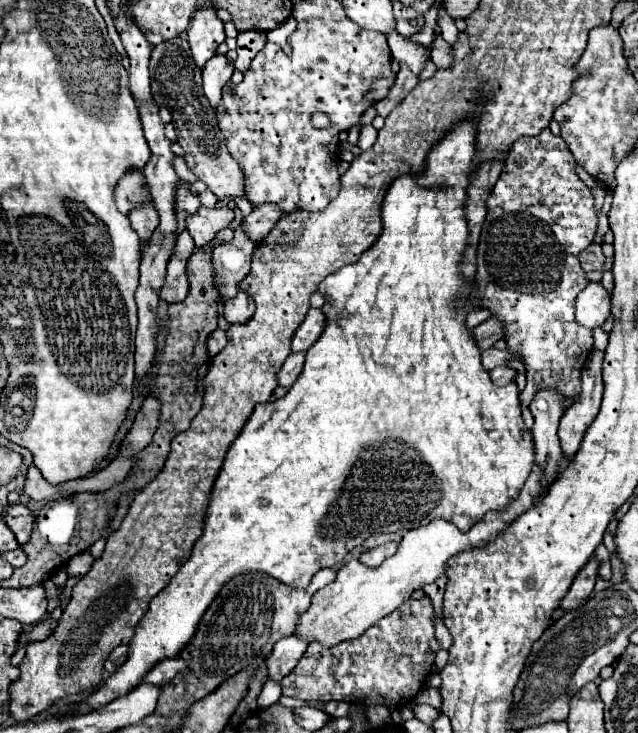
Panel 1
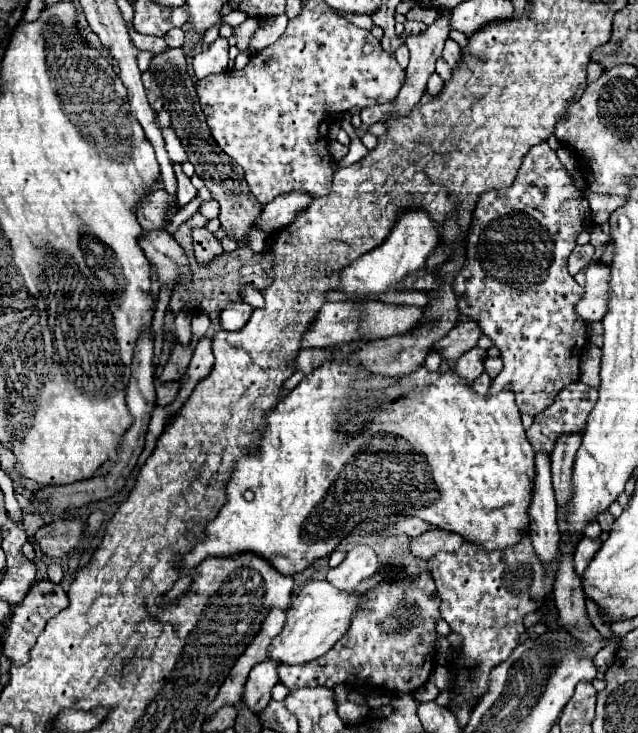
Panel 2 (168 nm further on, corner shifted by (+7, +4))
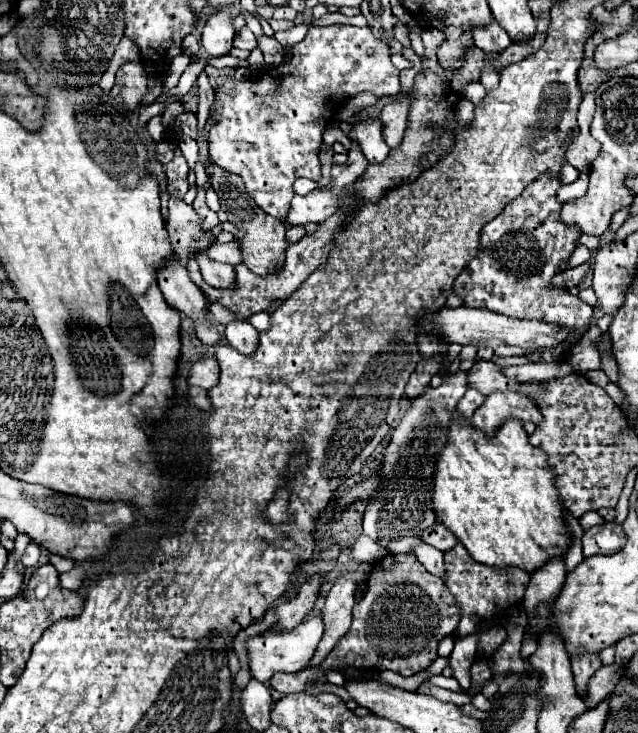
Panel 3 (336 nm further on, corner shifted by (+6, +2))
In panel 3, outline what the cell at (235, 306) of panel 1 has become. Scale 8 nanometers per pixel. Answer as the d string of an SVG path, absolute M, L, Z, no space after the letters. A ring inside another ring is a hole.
M230 322L224 334L228 344L234 346L240 354L254 354L254 350L258 348L258 332L250 322Z

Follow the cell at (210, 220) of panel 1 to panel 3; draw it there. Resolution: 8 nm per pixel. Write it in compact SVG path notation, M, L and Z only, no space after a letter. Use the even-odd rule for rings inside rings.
M200 252L196 262L200 264L204 282L212 288L234 288L234 268L230 264L212 262L206 252Z

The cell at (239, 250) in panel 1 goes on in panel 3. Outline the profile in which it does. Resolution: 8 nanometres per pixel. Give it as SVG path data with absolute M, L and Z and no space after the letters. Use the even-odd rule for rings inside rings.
M258 312L258 314L250 316L248 322L250 322L258 332L266 332L266 330L270 328L270 316L268 316L266 312Z

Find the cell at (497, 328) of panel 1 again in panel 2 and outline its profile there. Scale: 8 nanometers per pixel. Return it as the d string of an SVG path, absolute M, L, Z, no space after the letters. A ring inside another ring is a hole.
M473 320L459 322L445 338L433 344L433 348L439 348L443 352L443 358L449 362L457 362L459 356L463 356L467 350L477 346L477 340L481 338L481 330Z

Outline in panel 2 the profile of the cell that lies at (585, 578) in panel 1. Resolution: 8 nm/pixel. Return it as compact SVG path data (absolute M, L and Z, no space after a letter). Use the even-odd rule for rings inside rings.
M581 538L581 542L577 544L575 554L573 554L573 564L575 564L575 572L579 574L579 578L583 578L585 568L589 566L589 562L593 560L593 556L597 554L599 548L601 548L601 540Z

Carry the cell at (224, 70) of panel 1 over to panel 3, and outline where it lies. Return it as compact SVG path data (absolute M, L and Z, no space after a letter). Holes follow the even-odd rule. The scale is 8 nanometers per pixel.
M228 8L216 10L202 32L202 46L210 56L224 56L230 52L232 48L232 40L234 40L234 16L230 14Z

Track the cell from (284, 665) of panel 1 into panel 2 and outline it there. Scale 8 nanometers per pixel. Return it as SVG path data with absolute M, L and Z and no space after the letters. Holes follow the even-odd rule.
M267 658L265 662L257 664L247 678L243 700L255 714L259 714L271 702L271 690L279 682L277 666L277 660Z

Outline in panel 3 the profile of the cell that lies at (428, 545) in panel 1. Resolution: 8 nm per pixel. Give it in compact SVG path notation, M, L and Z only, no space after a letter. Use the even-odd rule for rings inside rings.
M312 616L292 630L268 628L266 632L262 632L258 636L248 638L246 640L246 654L248 654L252 678L258 682L268 682L272 678L272 674L276 674L276 672L286 672L286 674L300 672L310 662L320 638L322 638L322 632L324 632L322 616Z

